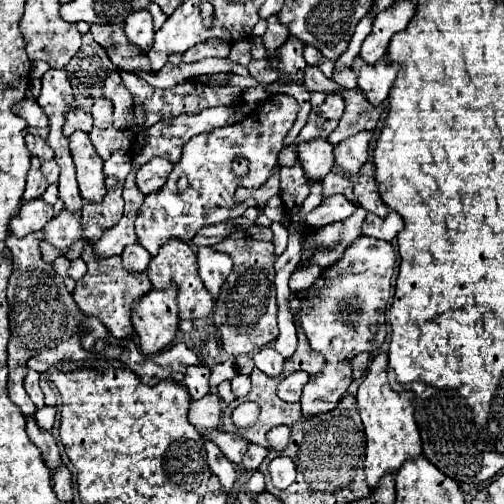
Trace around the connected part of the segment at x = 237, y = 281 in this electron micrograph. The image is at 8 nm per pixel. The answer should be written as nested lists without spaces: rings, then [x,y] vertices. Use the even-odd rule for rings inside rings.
[[[243,237],[237,241],[223,239],[221,243],[213,245],[213,249],[229,253],[233,259],[233,271],[227,277],[225,285],[221,287],[221,295],[215,301],[215,313],[213,313],[223,343],[223,351],[229,355],[243,355],[257,351],[277,337],[277,303],[275,303],[275,269],[273,269],[277,255],[273,251],[273,245],[267,241],[257,241],[253,237]]]

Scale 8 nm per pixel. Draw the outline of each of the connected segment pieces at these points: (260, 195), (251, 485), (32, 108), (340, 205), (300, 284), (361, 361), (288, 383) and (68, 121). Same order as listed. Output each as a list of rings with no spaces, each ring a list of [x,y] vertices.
[[[277,161],[277,165],[275,165],[274,174],[259,189],[247,189],[244,187],[238,187],[235,192],[235,195],[240,195],[241,191],[247,191],[244,192],[244,194],[246,193],[249,195],[256,195],[254,197],[258,204],[257,210],[259,214],[262,213],[267,201],[274,195],[279,194],[280,192],[279,167],[280,165]]]
[[[253,471],[251,473],[251,479],[247,481],[247,491],[251,495],[259,495],[259,493],[265,491],[265,477],[263,477],[261,471]]]
[[[23,99],[21,103],[17,103],[13,107],[13,113],[23,117],[29,127],[47,127],[49,125],[47,115],[43,113],[43,109],[39,107],[39,103],[35,99]]]
[[[333,195],[329,199],[323,199],[323,203],[319,207],[315,207],[307,215],[305,221],[313,229],[321,229],[323,225],[343,221],[345,217],[349,217],[353,213],[353,209],[355,209],[355,205],[351,201],[347,201],[343,195]]]
[[[313,265],[309,269],[297,269],[289,279],[289,287],[293,291],[305,291],[319,275],[321,275],[321,269],[313,267]]]
[[[357,353],[353,359],[351,359],[351,367],[353,367],[353,379],[361,379],[367,371],[367,365],[369,365],[369,353]]]
[[[295,371],[293,375],[289,375],[287,379],[281,381],[281,385],[277,387],[277,395],[283,401],[300,401],[304,386],[309,381],[310,375],[305,371]]]
[[[69,109],[69,111],[65,113],[63,135],[69,137],[69,135],[71,135],[73,131],[77,131],[77,129],[89,133],[91,125],[93,125],[93,119],[91,119],[91,115],[87,115],[83,109]]]

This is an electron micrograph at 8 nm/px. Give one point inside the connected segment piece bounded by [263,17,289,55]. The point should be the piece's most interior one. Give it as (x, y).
(275, 35)

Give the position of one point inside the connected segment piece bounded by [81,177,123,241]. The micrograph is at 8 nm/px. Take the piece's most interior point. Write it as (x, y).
(95, 217)

